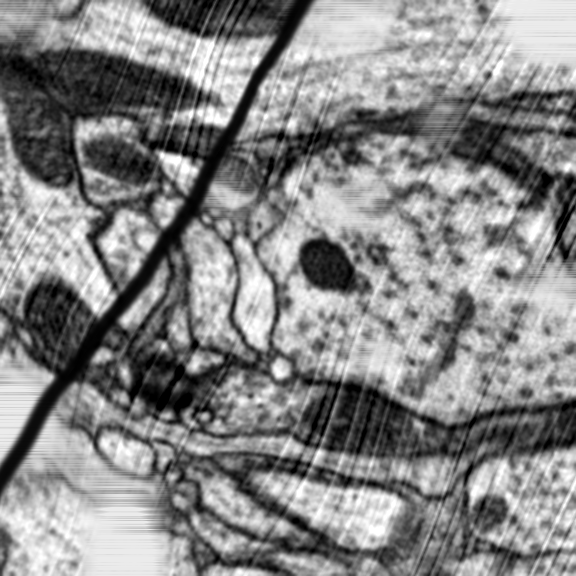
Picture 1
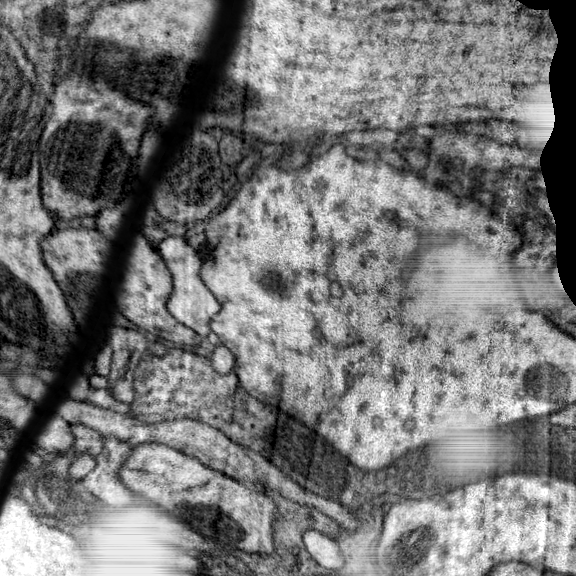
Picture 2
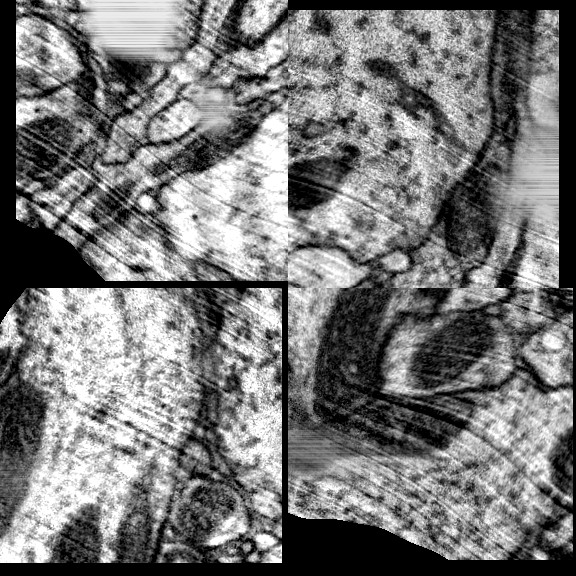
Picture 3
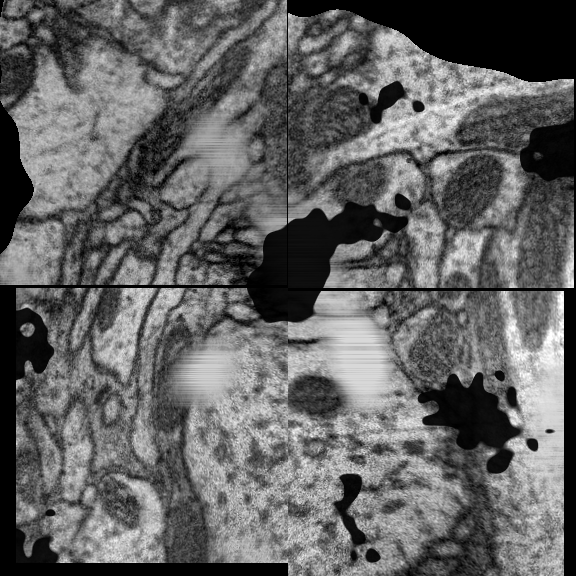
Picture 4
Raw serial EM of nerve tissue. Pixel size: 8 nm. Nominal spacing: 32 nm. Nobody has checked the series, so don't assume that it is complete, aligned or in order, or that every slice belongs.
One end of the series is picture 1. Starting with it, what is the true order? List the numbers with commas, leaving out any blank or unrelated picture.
1, 3, 4, 2

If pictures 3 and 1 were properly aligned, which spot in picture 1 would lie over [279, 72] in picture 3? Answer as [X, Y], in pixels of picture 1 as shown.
[209, 519]

